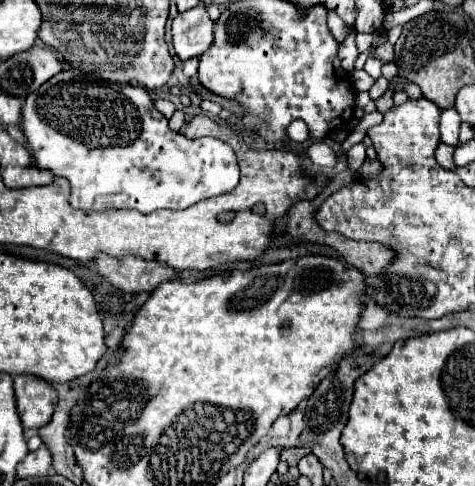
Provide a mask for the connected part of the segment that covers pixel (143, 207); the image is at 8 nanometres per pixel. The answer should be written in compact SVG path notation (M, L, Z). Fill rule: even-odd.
M78 69L60 71L60 75L54 75L50 81L40 85L36 91L28 93L28 97L22 105L22 131L24 131L24 137L26 137L28 149L30 149L32 165L36 165L38 169L46 169L46 171L50 171L58 177L66 177L70 181L70 205L76 207L76 209L82 209L82 211L100 211L100 209L136 209L140 213L152 213L156 209L180 211L180 209L186 209L186 207L190 207L190 205L194 205L202 199L228 193L230 189L234 189L238 185L238 177L240 177L236 155L234 155L234 151L228 143L214 139L214 137L188 141L182 133L174 133L168 127L168 119L154 107L154 101L150 99L150 95L144 87L122 85L122 83L116 83L116 81L102 79L94 73L82 73Z

